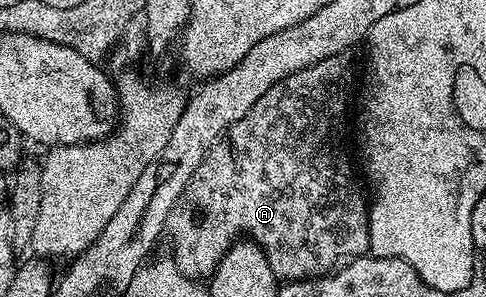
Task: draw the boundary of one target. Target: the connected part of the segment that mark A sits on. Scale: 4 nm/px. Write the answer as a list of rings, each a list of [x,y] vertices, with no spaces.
[[[346,55],[328,57],[324,61],[316,61],[316,65],[308,65],[308,69],[300,69],[300,73],[292,73],[284,81],[272,85],[240,121],[230,124],[226,129],[225,136],[214,144],[212,150],[200,161],[196,173],[188,181],[184,193],[176,201],[172,213],[166,222],[168,239],[174,242],[172,258],[175,263],[183,268],[194,267],[193,274],[198,277],[209,277],[214,274],[219,261],[224,253],[234,244],[239,237],[245,237],[261,247],[270,262],[272,273],[279,281],[293,281],[296,279],[316,279],[319,275],[328,275],[335,268],[345,267],[353,259],[360,259],[370,250],[370,217],[368,214],[368,199],[358,188],[358,179],[354,176],[354,167],[350,164],[350,155],[342,144],[342,122],[346,119],[346,94],[350,91],[350,63]]]

